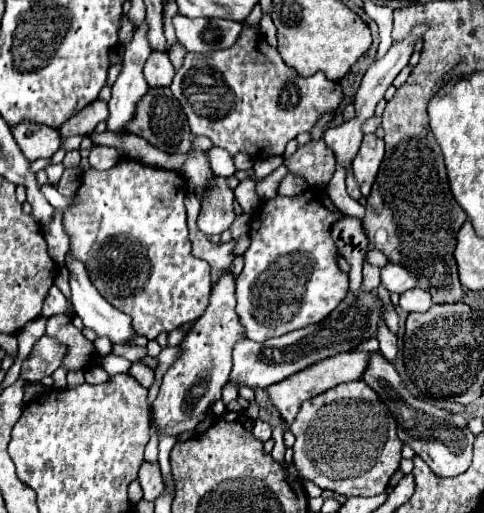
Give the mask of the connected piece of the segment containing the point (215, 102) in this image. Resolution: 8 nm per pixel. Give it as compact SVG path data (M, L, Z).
M243 25L241 37L237 37L229 49L219 49L217 53L205 55L187 53L183 67L173 77L171 91L187 115L193 135L209 137L215 147L229 151L231 157L237 153L247 153L253 159L283 155L285 145L291 139L295 139L299 133L311 131L319 115L325 111L335 111L343 99L339 83L329 81L323 73L301 77L295 69L289 69L279 51L261 37L259 27L251 25Z

